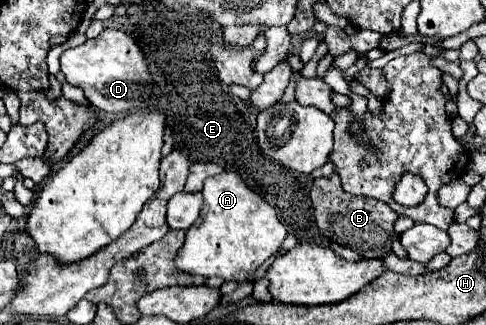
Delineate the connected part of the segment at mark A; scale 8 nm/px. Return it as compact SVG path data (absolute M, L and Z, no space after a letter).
M223 172L219 176L207 178L203 186L203 208L197 222L187 230L185 244L175 258L175 266L187 274L197 276L221 276L225 280L249 280L249 274L255 272L265 260L269 260L285 240L285 226L277 218L277 212L267 204L259 194L255 194L235 172Z

